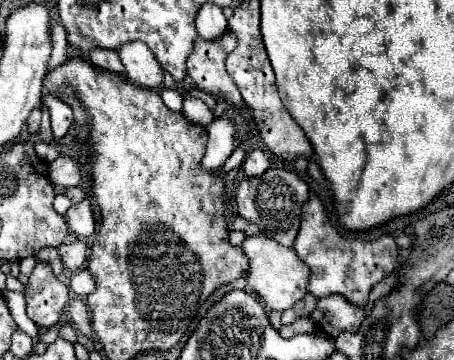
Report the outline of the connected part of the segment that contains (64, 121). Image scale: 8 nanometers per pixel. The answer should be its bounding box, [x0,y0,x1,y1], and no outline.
[42,94,72,138]

